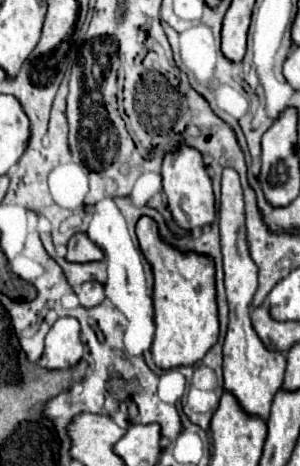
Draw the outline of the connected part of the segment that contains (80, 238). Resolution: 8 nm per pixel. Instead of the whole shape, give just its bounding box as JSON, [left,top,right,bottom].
[65,232,103,264]

